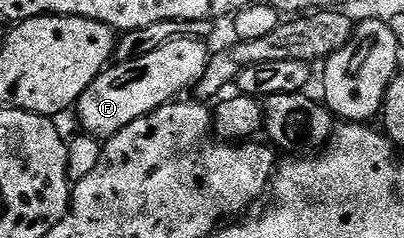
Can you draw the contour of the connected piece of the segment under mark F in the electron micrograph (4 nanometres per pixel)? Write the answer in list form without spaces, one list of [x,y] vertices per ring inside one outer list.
[[[181,36],[162,44],[162,48],[150,52],[150,56],[138,56],[105,68],[88,85],[78,103],[83,133],[101,140],[113,138],[126,124],[134,124],[134,120],[154,112],[159,106],[179,99],[183,90],[195,87],[208,67],[210,49],[204,42],[207,41],[196,36]]]

